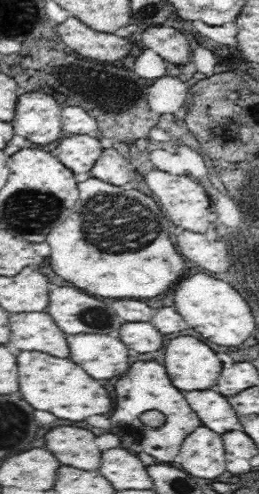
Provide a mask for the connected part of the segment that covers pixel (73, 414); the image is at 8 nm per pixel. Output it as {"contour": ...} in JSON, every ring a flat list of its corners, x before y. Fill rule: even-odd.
{"contour":[[22,351,18,355,20,371,20,393,38,411,50,411,58,419,84,421,92,415,104,415,112,407,112,397,98,385,96,379,84,373,84,369,70,359,52,357,42,351]]}

